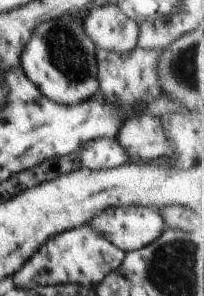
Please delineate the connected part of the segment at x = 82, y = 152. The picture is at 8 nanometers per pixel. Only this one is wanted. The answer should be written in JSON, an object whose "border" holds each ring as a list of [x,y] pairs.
{"border":[[[97,138],[78,149],[80,165],[90,170],[114,168],[129,162],[125,149],[115,138]]]}

